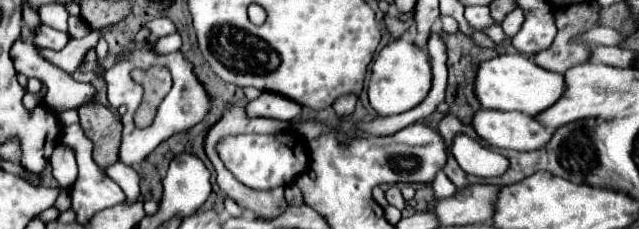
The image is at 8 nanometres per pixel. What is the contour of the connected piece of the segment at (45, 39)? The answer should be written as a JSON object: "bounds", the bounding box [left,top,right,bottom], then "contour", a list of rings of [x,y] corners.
{"bounds":[35,25,69,51],"contour":[[[43,25],[37,35],[35,35],[35,45],[39,47],[47,47],[47,49],[53,49],[53,51],[61,51],[65,45],[69,43],[67,35],[61,33],[61,31],[55,31],[47,25]]]}

